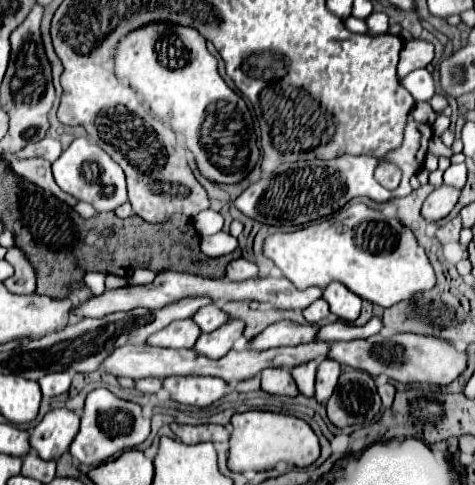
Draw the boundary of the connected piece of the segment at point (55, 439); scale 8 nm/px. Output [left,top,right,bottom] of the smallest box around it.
[29,409,79,459]

